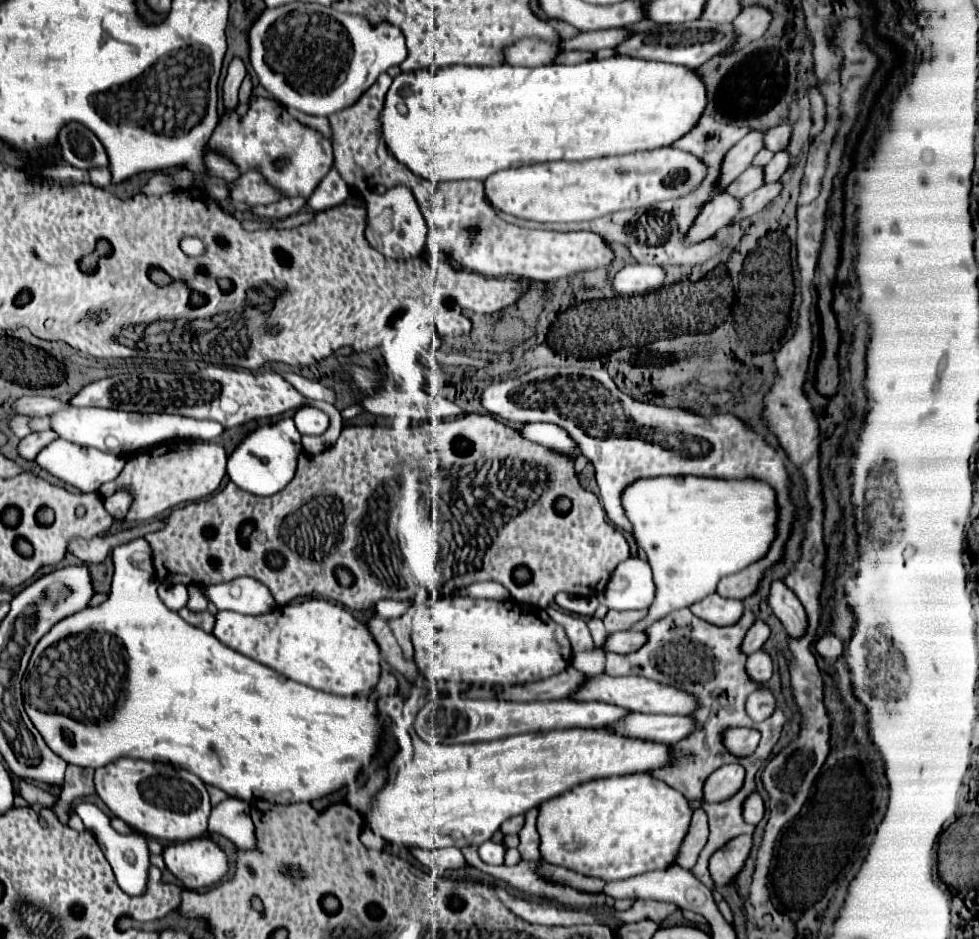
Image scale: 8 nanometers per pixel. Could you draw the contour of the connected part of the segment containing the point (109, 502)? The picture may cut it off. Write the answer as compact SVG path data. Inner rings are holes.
M119 490L115 492L113 496L105 498L105 508L111 516L117 516L117 518L123 518L129 510L129 504L131 504L131 498L129 498L129 492L125 490ZM127 494L127 496L125 496Z

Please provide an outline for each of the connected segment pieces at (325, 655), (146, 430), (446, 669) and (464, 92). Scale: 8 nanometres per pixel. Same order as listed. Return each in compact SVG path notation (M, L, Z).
M327 600L277 606L263 616L219 612L213 634L229 648L281 672L309 688L351 696L375 688L381 676L381 650L367 626L357 622L343 606Z
M61 408L53 414L49 414L51 424L49 428L59 434L59 438L87 446L97 448L101 452L111 454L129 454L137 452L167 440L215 440L221 436L223 428L219 422L213 420L195 420L185 416L173 416L173 414L137 414L137 412L121 412L121 410L105 410L105 408Z
M451 596L451 598L437 598L437 600L429 600L427 604L423 604L413 618L413 632L411 632L411 640L415 646L415 664L419 666L419 670L429 678L429 680L445 680L445 682L463 682L463 684L479 684L479 686L493 686L499 688L503 684L525 684L525 682L537 682L543 678L549 678L553 674L561 674L561 670L567 670L571 666L571 644L569 638L565 634L565 630L553 622L547 612L543 608L537 606L529 606L523 604L519 606L519 602L515 600L477 600L477 598L467 598L467 596Z
M613 56L607 60L587 60L575 66L539 66L539 68L525 68L525 66L443 66L441 70L417 70L417 72L401 72L395 76L387 96L385 106L381 110L381 140L389 148L389 152L407 166L413 174L431 180L433 184L451 182L451 180L485 180L497 170L517 168L537 162L551 162L551 160L589 160L589 158L605 158L605 156L621 156L629 152L641 150L655 150L661 146L671 146L683 134L687 134L703 114L707 104L705 98L705 84L703 80L685 66L673 66L665 62L647 62L639 58L623 58Z

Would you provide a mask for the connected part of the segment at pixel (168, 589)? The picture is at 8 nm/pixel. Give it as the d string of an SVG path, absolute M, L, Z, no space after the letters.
M161 584L157 592L159 592L159 598L163 600L163 604L175 612L181 610L189 600L189 592L187 592L185 584Z

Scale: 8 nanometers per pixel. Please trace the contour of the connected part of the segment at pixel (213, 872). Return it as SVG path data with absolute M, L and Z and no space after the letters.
M191 840L163 850L167 868L185 888L203 888L219 882L227 872L227 856L211 840Z

